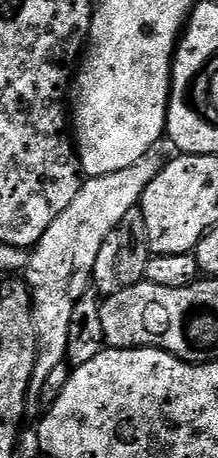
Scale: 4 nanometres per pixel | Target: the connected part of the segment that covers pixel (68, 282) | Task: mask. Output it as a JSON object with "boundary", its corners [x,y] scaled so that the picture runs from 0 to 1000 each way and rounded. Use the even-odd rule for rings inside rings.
{"boundary":[[[656,345],[532,380],[408,386],[381,400],[330,450],[202,502],[202,520],[156,535],[133,552],[133,583],[110,594],[110,611],[156,655],[156,710],[174,731],[174,788],[156,801],[156,823],[138,836],[138,865],[174,869],[206,828],[234,821],[257,799],[307,793],[312,718],[330,714],[330,677],[349,659],[417,627],[440,555],[477,537],[491,520],[528,513],[587,459],[638,452],[661,415],[697,389],[716,389],[729,352]]]}

